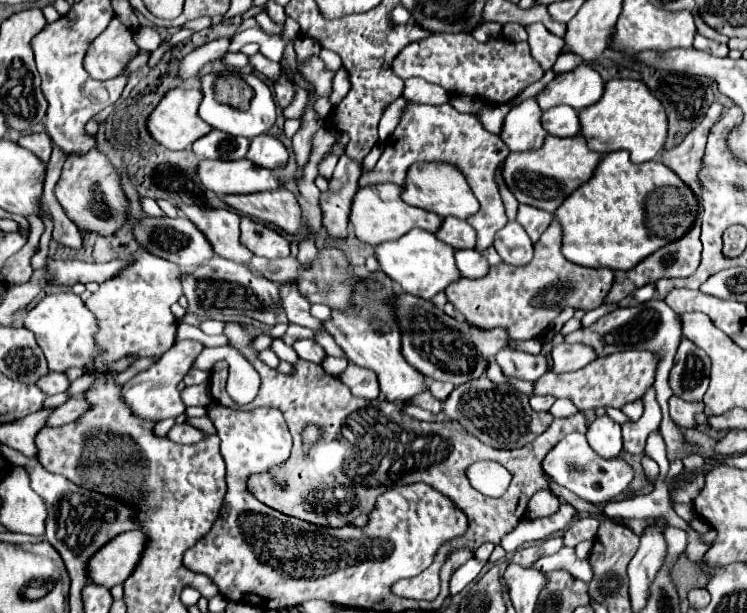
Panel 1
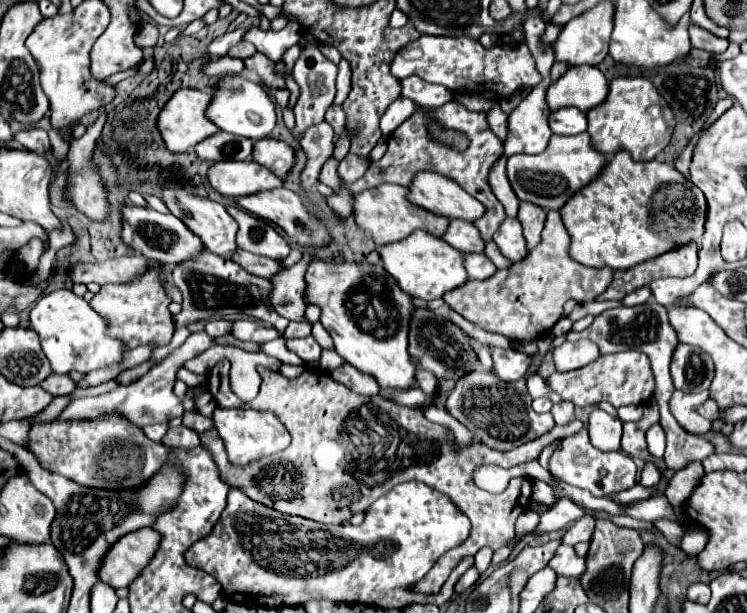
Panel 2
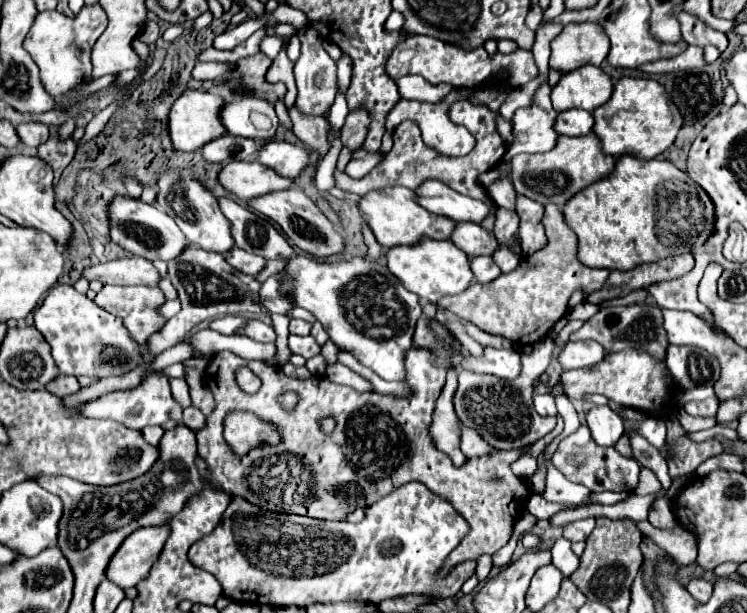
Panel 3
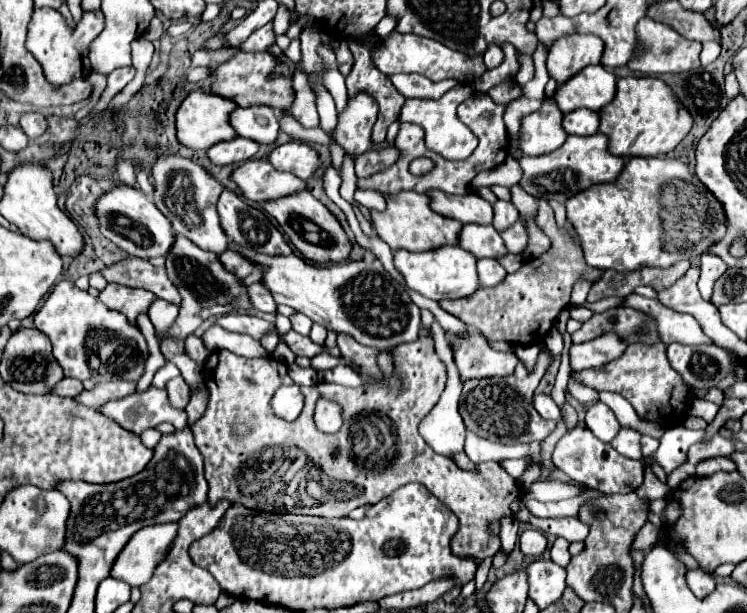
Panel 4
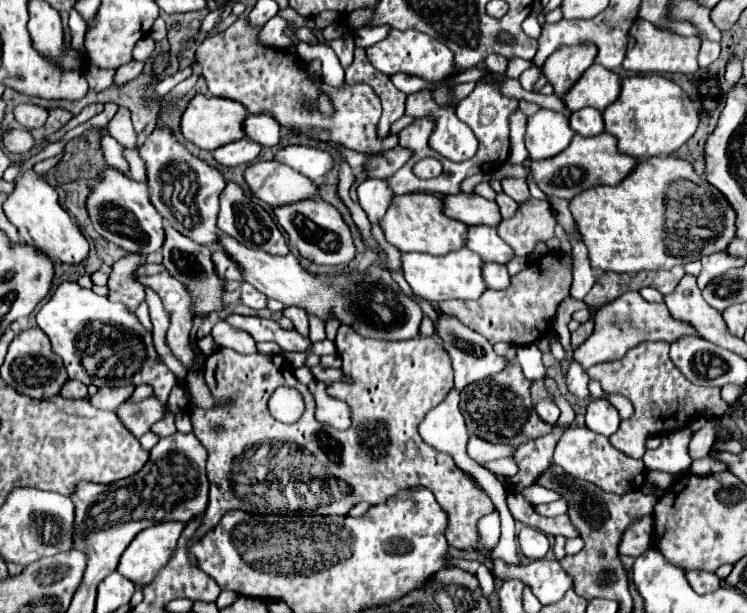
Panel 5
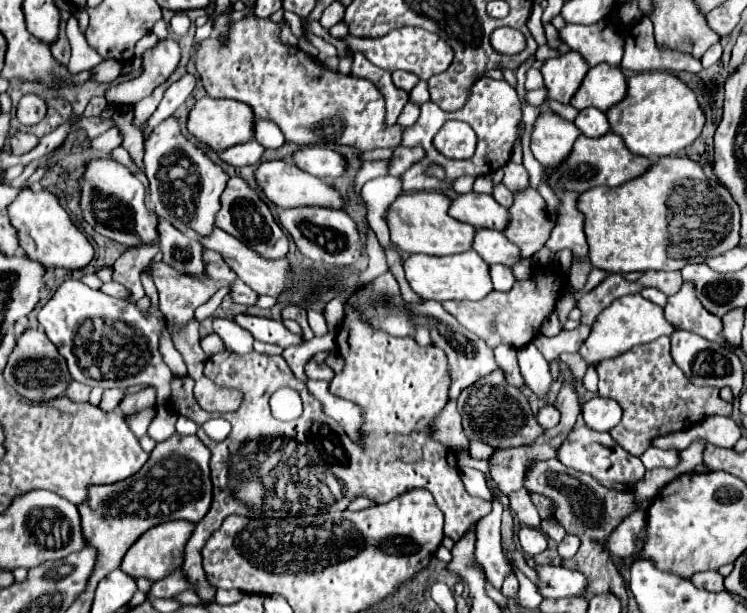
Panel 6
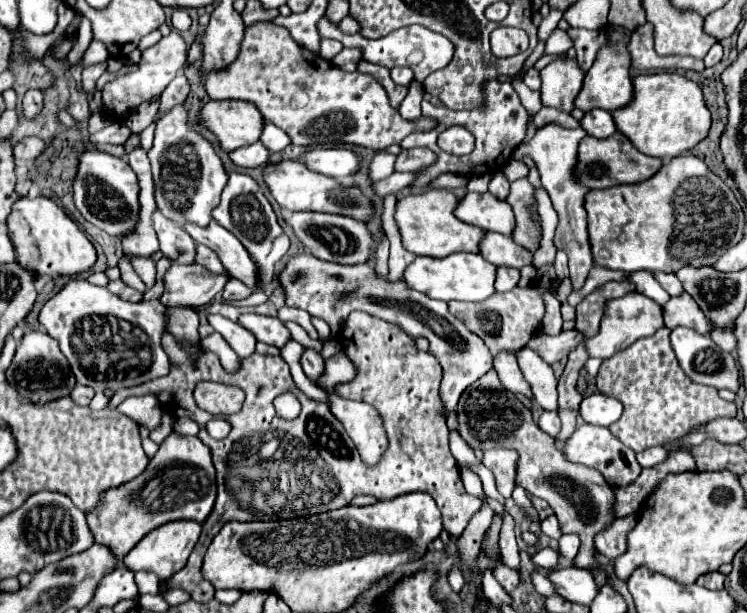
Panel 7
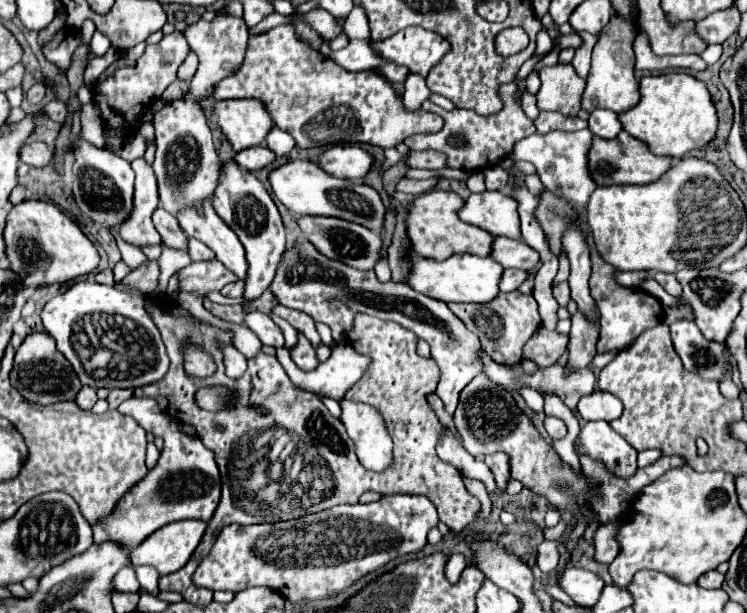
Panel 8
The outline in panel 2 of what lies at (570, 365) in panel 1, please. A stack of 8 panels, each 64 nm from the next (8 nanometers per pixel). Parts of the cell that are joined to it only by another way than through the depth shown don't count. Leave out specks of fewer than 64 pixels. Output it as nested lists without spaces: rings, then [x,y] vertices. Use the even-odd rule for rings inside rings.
[[[580,340],[580,342],[562,342],[560,346],[556,346],[552,350],[554,356],[554,364],[558,372],[568,372],[568,370],[576,370],[582,368],[586,364],[590,364],[592,360],[596,360],[600,356],[596,344],[592,344],[590,340]]]

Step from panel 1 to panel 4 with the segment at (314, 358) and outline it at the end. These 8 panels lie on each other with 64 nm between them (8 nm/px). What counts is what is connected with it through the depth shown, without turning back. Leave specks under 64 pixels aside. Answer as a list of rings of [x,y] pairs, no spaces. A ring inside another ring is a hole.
[[[288,332],[286,334],[286,344],[290,346],[290,350],[296,354],[296,356],[306,356],[306,358],[312,358],[312,356],[316,356],[316,354],[320,354],[322,352],[322,348],[316,344],[316,342],[312,342],[308,336],[300,336],[298,332]]]

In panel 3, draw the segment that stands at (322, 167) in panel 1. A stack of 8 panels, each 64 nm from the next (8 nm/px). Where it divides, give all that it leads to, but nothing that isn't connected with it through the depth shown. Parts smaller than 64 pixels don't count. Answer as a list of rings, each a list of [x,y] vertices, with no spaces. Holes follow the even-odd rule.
[[[460,100],[460,102],[454,102],[450,106],[452,112],[452,122],[454,124],[460,124],[460,126],[466,126],[468,132],[476,138],[476,146],[472,148],[470,154],[466,156],[444,156],[440,152],[436,152],[434,148],[428,148],[424,142],[422,142],[422,136],[420,136],[420,128],[416,122],[408,120],[408,122],[402,122],[396,130],[394,130],[394,146],[392,150],[382,158],[380,164],[376,164],[372,168],[372,172],[368,172],[368,176],[360,178],[360,180],[352,180],[350,176],[346,176],[344,172],[340,172],[338,168],[334,170],[334,182],[336,182],[336,188],[344,190],[344,192],[352,192],[352,194],[366,194],[370,190],[380,190],[384,186],[406,186],[410,190],[418,188],[418,184],[426,178],[436,178],[436,180],[442,180],[446,182],[450,188],[456,188],[460,194],[466,194],[466,196],[472,196],[472,198],[478,198],[482,200],[484,204],[490,206],[490,214],[486,220],[480,222],[480,226],[488,232],[494,230],[494,220],[496,220],[496,212],[498,212],[498,206],[494,204],[494,200],[490,198],[490,194],[486,192],[486,188],[478,182],[478,176],[482,172],[488,172],[492,170],[494,166],[500,164],[504,152],[506,152],[506,146],[502,142],[502,138],[498,136],[496,132],[496,124],[494,124],[494,116],[496,112],[490,112],[486,106],[474,106],[470,104],[468,100]]]

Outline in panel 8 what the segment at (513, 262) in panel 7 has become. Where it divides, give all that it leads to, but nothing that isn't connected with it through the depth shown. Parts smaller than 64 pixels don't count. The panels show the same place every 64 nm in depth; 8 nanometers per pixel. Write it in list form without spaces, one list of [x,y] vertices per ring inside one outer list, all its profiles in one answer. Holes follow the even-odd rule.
[[[494,236],[490,258],[502,264],[504,268],[518,268],[518,270],[534,270],[540,262],[540,256],[534,248],[530,248],[522,240],[512,240],[506,236]]]

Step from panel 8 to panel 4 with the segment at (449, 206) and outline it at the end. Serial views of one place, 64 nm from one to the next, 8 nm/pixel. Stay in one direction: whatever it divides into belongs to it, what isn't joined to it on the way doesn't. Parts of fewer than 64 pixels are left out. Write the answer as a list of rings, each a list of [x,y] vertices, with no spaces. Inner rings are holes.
[[[394,192],[394,194],[384,194],[386,198],[386,210],[370,210],[372,216],[372,226],[376,234],[392,248],[404,248],[404,250],[428,250],[436,248],[440,244],[458,244],[458,232],[462,224],[452,218],[444,218],[436,212],[430,210],[428,206],[428,196],[418,194],[418,192]]]

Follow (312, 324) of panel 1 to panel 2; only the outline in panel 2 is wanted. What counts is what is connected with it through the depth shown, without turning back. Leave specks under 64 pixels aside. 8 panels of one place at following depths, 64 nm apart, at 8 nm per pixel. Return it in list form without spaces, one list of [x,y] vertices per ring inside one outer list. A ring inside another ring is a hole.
[[[304,252],[300,262],[294,264],[292,268],[288,268],[286,272],[278,274],[272,278],[272,306],[276,308],[276,312],[288,320],[296,320],[296,322],[306,322],[306,282],[304,282],[304,274],[308,270],[308,264],[314,260],[312,252]]]

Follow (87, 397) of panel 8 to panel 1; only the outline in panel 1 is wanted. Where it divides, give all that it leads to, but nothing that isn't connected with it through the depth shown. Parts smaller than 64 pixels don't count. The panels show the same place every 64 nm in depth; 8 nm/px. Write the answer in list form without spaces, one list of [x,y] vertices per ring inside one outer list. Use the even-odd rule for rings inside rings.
[[[48,372],[46,376],[42,376],[36,386],[44,392],[44,394],[60,394],[60,392],[66,392],[68,388],[68,378],[60,372]]]

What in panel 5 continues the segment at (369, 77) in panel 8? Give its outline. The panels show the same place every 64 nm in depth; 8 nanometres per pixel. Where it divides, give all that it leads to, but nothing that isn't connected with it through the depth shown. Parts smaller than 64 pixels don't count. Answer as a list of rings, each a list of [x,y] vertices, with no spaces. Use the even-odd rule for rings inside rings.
[[[238,18],[228,30],[208,36],[196,50],[196,60],[202,66],[202,76],[206,78],[212,96],[230,98],[240,102],[248,112],[268,112],[272,114],[290,134],[312,138],[314,142],[340,142],[342,146],[356,150],[360,154],[382,152],[398,146],[396,136],[386,136],[380,140],[376,136],[376,124],[380,120],[380,98],[366,84],[344,86],[342,90],[326,88],[334,100],[334,116],[322,118],[316,110],[316,86],[312,78],[300,70],[294,56],[274,48],[262,48],[256,44],[258,28],[248,28],[246,18]],[[304,100],[314,102],[314,112],[302,108]]]

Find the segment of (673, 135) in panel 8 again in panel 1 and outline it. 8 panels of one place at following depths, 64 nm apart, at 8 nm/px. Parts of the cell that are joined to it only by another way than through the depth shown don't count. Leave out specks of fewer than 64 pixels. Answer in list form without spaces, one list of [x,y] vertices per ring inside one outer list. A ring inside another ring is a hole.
[[[608,80],[602,98],[580,110],[580,136],[584,136],[590,150],[598,154],[614,152],[614,150],[628,150],[630,158],[640,162],[650,162],[658,156],[666,140],[666,112],[664,106],[648,92],[648,86],[640,80]]]

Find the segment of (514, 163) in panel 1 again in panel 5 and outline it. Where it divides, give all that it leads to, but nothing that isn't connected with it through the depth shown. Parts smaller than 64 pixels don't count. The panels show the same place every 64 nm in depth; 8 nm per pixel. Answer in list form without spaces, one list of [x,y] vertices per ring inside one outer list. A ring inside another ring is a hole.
[[[602,132],[598,136],[592,138],[584,138],[584,136],[574,136],[572,142],[568,144],[566,150],[562,150],[560,154],[548,158],[548,160],[532,160],[530,162],[530,176],[528,180],[536,182],[538,188],[542,192],[546,192],[548,196],[556,196],[562,200],[572,200],[576,194],[598,186],[598,184],[610,184],[616,186],[620,180],[624,180],[624,176],[628,176],[628,172],[634,168],[636,160],[632,156],[620,154],[616,150],[616,138]]]

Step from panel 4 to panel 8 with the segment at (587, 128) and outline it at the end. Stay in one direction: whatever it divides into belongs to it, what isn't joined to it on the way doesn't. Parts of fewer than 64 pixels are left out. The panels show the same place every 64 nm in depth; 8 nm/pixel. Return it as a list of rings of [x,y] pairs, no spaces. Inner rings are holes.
[[[594,110],[588,118],[588,130],[594,136],[600,136],[600,138],[614,138],[622,130],[622,124],[620,124],[616,112],[612,112],[612,110]]]

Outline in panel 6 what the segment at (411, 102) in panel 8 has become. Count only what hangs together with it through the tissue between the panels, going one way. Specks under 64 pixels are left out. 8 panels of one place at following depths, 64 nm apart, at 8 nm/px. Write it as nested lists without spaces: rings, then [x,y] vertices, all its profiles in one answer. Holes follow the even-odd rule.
[[[406,104],[404,106],[404,112],[398,118],[398,126],[408,128],[408,126],[412,126],[418,120],[418,116],[420,116],[420,108],[416,108],[414,104]]]

